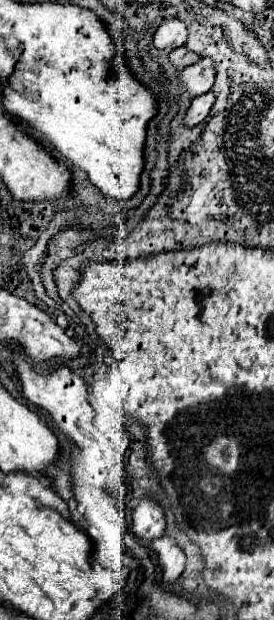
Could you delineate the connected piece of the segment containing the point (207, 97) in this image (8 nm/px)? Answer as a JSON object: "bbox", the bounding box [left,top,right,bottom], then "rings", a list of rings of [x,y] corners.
{"bbox":[184,92,216,128],"rings":[[[206,92],[206,94],[202,94],[202,96],[196,96],[194,102],[192,102],[192,108],[188,110],[188,114],[186,114],[186,118],[184,118],[186,126],[192,128],[192,126],[204,122],[206,116],[210,114],[212,106],[214,106],[214,100],[216,100],[214,92]]]}

